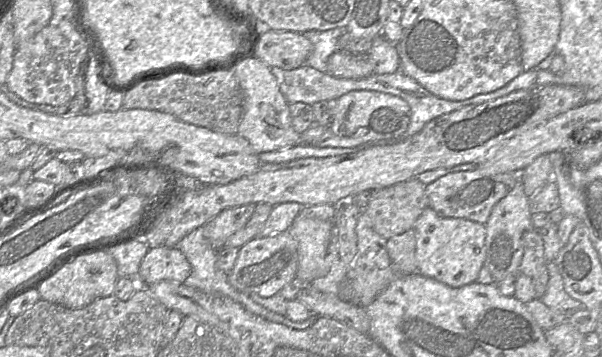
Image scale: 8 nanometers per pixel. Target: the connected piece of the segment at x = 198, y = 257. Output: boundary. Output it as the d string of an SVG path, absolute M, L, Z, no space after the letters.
M198 227L190 233L188 233L176 244L176 247L186 256L187 260L189 261L192 267L190 276L184 281L184 284L186 286L201 290L209 294L216 294L229 297L235 302L242 305L250 313L261 317L267 321L282 324L295 330L305 330L311 327L314 324L316 318L318 317L312 316L305 321L294 322L290 320L287 316L283 316L273 311L270 311L265 307L255 303L251 298L248 297L246 293L234 288L229 282L228 274L221 271L217 267L217 256L219 251L214 249L209 243L209 241L205 238L203 227Z

